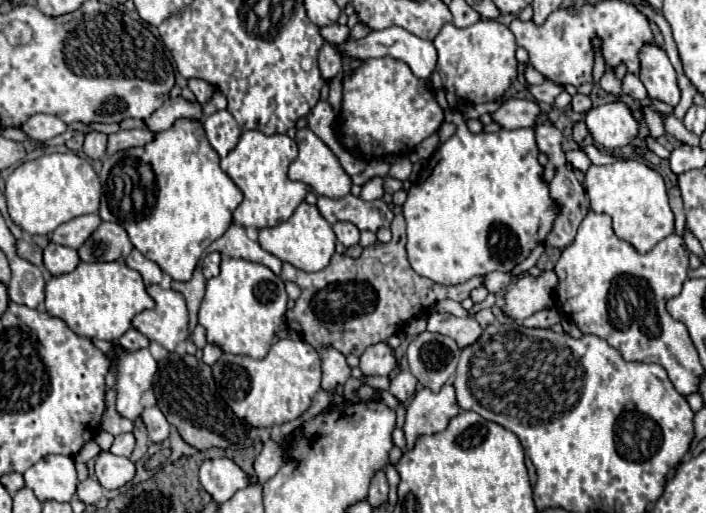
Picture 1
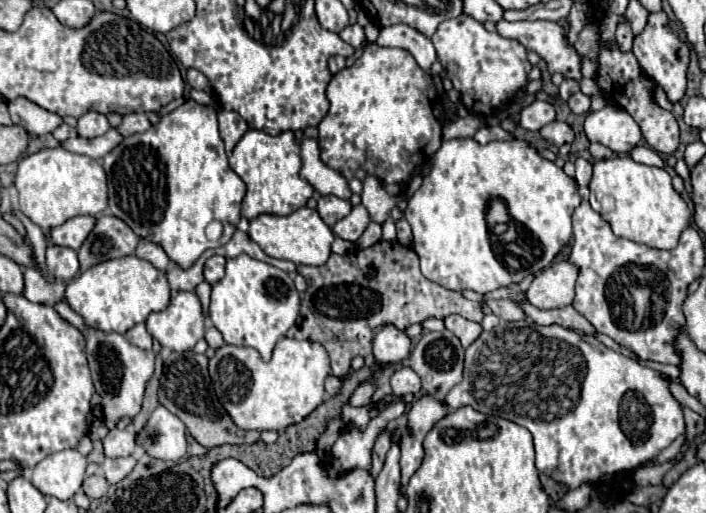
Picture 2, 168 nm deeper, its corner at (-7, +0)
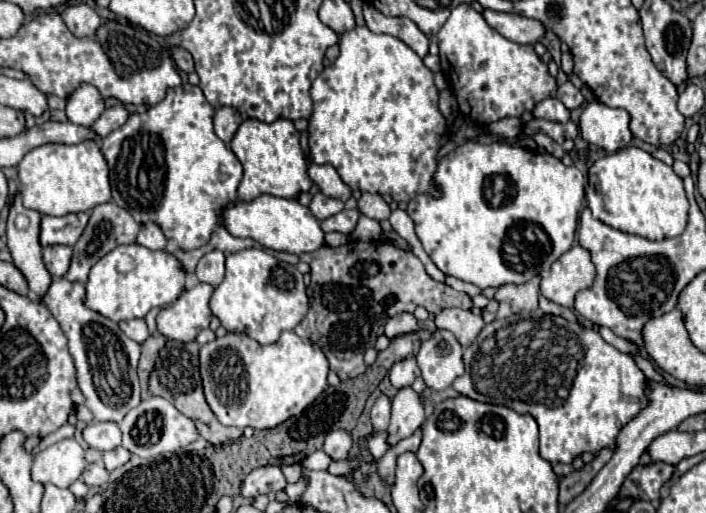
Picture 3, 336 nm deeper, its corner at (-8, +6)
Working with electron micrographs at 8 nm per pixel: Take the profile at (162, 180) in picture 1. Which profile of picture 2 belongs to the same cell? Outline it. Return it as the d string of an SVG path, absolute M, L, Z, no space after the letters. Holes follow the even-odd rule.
M191 97L185 99L183 105L163 115L159 123L147 131L125 137L103 157L103 169L109 183L109 213L123 219L137 235L159 243L167 251L169 259L183 269L191 267L203 251L225 245L237 229L241 219L241 201L245 197L245 183L227 163L217 129L217 113L209 105L199 105ZM211 221L219 221L223 225L223 237L219 241L209 241L205 237L205 227Z

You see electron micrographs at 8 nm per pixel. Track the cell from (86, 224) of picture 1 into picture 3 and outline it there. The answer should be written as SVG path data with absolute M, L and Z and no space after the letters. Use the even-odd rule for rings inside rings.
M70 213L64 217L42 217L40 243L46 245L74 245L88 223L88 213Z

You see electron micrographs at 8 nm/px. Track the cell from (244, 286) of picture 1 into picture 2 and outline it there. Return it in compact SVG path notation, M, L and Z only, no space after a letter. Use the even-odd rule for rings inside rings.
M249 255L227 259L225 271L225 277L213 285L209 319L221 331L225 343L253 347L265 361L269 361L275 343L295 325L295 319L299 317L301 299L295 283L285 271Z

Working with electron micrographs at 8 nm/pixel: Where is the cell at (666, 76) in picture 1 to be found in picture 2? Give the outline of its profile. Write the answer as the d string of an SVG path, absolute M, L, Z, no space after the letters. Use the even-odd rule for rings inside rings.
M665 11L649 13L645 29L633 41L633 53L639 59L643 71L657 81L657 85L667 93L667 97L677 103L685 95L687 87L687 69L689 69L689 45L669 27L669 17Z

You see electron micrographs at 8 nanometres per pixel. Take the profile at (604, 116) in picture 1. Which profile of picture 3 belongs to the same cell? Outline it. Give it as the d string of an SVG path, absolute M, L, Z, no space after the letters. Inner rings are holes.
M600 101L586 105L578 127L588 143L594 143L610 153L628 147L632 141L630 113L624 109L612 109Z

